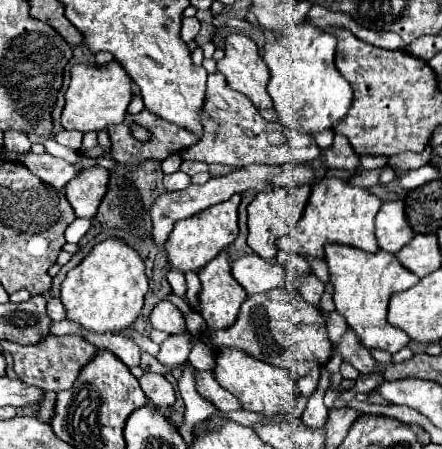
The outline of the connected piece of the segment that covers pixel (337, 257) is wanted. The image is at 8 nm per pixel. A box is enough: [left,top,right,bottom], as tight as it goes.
[324,243,420,353]

